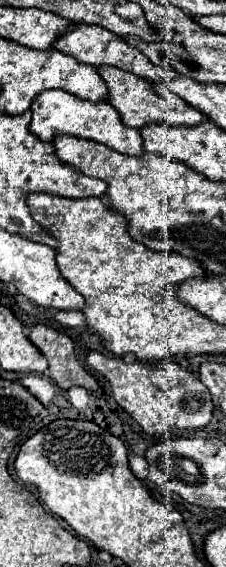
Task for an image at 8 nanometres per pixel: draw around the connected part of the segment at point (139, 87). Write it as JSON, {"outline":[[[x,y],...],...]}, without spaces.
{"outline":[[[98,67],[98,73],[108,85],[108,95],[110,95],[108,103],[112,103],[114,109],[118,109],[124,125],[128,125],[128,127],[142,129],[142,127],[148,127],[150,123],[158,123],[158,121],[160,123],[170,123],[170,125],[194,127],[194,125],[200,125],[202,121],[208,119],[204,113],[190,107],[184,99],[180,99],[172,93],[158,95],[150,81],[140,79],[134,73],[124,73],[122,69],[116,69],[116,67]]]}

